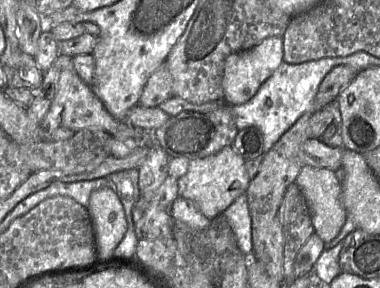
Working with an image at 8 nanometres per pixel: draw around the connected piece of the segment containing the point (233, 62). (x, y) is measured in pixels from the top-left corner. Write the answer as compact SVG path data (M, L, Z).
M282 36L267 37L260 44L249 50L229 55L224 63L222 102L228 106L246 103L257 93L260 86L274 73L282 62Z

